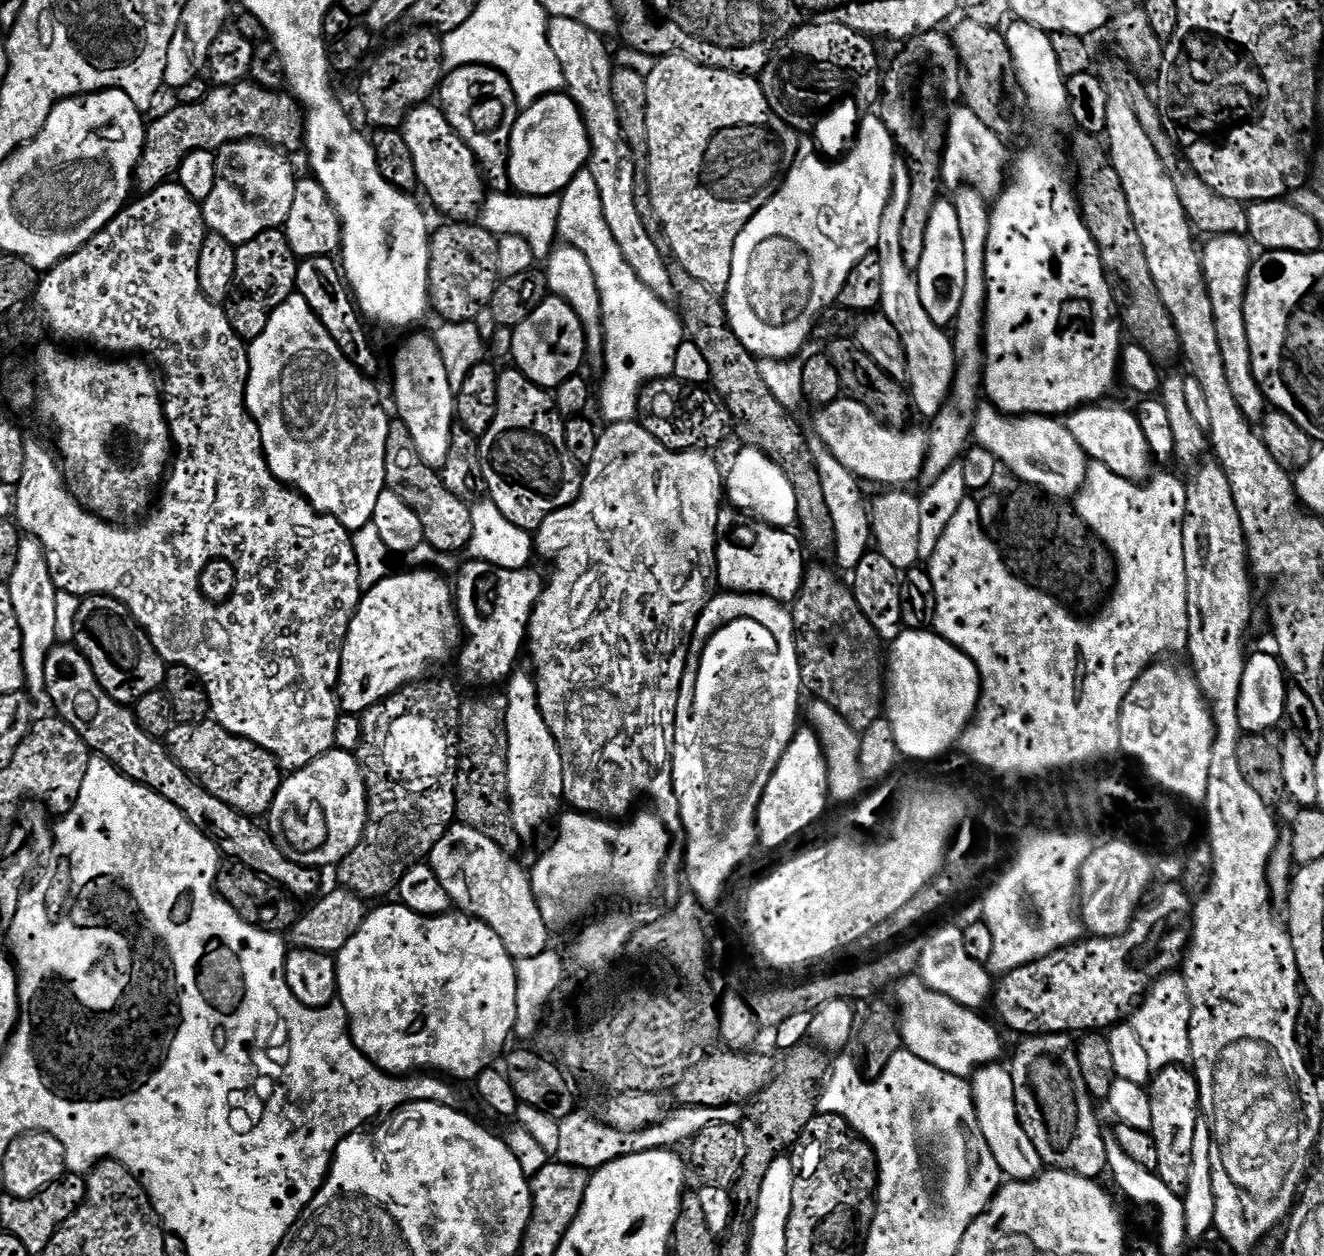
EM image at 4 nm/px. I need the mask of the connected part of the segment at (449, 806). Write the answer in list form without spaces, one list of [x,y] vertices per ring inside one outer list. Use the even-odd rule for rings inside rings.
[[[425,678],[407,684],[360,716],[362,742],[354,753],[364,771],[368,787],[368,821],[362,838],[335,869],[339,887],[345,892],[376,902],[397,891],[400,879],[416,864],[427,861],[442,834],[456,820],[456,769],[460,766],[460,706],[462,695],[448,680]]]

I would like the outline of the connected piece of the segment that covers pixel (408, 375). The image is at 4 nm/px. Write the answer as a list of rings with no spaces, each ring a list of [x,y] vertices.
[[[412,336],[396,352],[396,412],[395,415],[410,430],[410,438],[414,438],[414,446],[422,458],[422,462],[437,470],[443,468],[446,454],[450,454],[452,429],[457,423],[456,394],[450,388],[447,370],[442,354],[439,353],[435,339],[428,336]]]

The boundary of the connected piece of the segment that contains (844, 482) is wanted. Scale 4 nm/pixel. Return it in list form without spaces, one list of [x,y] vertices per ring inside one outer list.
[[[815,434],[808,436],[810,454],[814,454],[814,462],[818,466],[818,478],[822,478],[822,494],[826,494],[826,510],[832,519],[831,535],[835,537],[834,559],[841,564],[845,570],[851,570],[862,562],[862,558],[870,551],[872,538],[872,521],[870,519],[870,508],[864,504],[864,496],[860,493],[861,481],[852,475],[830,450],[821,442]]]

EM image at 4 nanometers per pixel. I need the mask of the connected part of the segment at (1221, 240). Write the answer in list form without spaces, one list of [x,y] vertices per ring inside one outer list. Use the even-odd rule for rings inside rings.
[[[1213,236],[1207,243],[1202,248],[1204,281],[1210,294],[1210,306],[1214,306],[1214,326],[1218,326],[1218,343],[1222,350],[1222,362],[1226,366],[1226,378],[1242,414],[1246,414],[1250,421],[1260,422],[1264,419],[1269,403],[1254,378],[1244,313],[1244,295],[1248,289],[1248,275],[1252,269],[1254,252],[1244,236]]]

